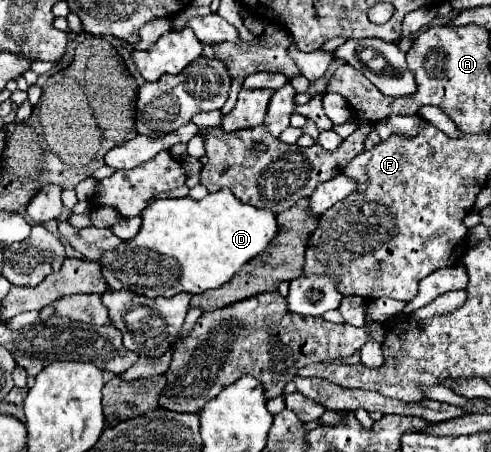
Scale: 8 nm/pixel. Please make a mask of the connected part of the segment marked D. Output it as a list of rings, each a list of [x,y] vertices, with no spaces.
[[[219,190],[205,196],[205,200],[185,198],[163,198],[155,200],[143,212],[143,224],[135,238],[119,244],[115,250],[101,256],[103,278],[113,290],[129,290],[143,296],[165,296],[171,298],[179,292],[201,294],[209,288],[219,288],[239,272],[243,264],[267,250],[267,244],[277,232],[275,214],[259,210],[251,204],[243,204],[231,190]]]

